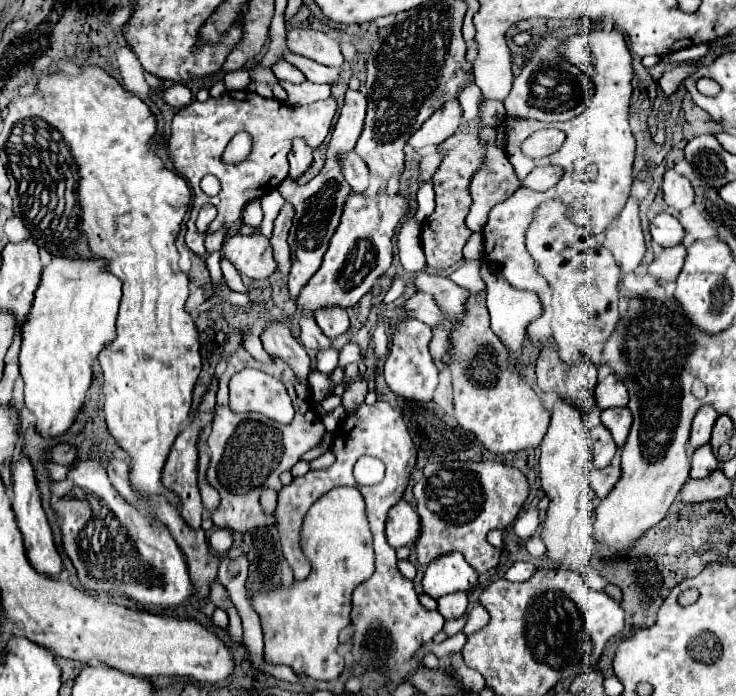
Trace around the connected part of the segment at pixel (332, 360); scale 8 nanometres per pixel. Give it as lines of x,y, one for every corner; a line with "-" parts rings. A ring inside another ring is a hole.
333,348
319,351
316,356
316,370
322,374
330,374
338,364
339,352

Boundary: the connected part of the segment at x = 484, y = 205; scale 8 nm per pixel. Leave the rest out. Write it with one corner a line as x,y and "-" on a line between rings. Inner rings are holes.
486,128
486,132
482,132
482,136
486,136
486,140
490,140
490,160
486,162
486,168
482,168
482,172
474,174
474,180
470,182
470,194
472,194
474,202
466,216
466,226
470,226
472,232
482,232
482,228
488,220
488,214
496,204
500,204
502,200
512,196
514,190
518,190
520,186
531,185
531,181
527,178
524,181
516,178
512,164
496,148
496,144
494,144
496,130

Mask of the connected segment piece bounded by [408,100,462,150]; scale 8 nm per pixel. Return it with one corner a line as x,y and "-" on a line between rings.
448,100
442,108
438,108
418,132
408,140
414,150
426,148
426,146
438,146
446,138
450,138
458,128
462,120
462,108
458,100

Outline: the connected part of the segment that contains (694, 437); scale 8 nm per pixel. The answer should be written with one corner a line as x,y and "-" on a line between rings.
712,408
698,410
698,414
692,420
692,434
690,434
690,442
688,442
690,450
696,450
710,442
710,432
712,432
716,418
718,418
718,414

